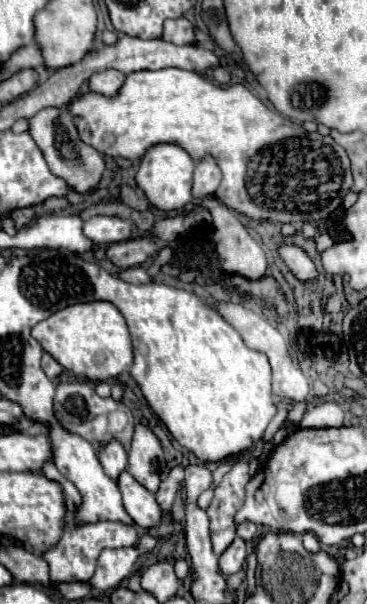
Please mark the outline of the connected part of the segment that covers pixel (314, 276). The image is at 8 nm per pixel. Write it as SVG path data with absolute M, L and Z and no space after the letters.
M280 244L278 246L278 256L284 260L288 270L300 282L314 282L314 280L318 280L318 270L316 270L312 258L300 246Z

